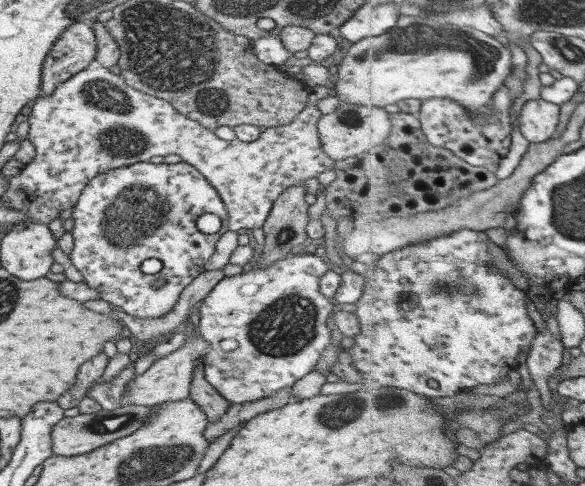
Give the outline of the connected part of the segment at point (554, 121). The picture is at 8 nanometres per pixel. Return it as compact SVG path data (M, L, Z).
M545 98L529 100L520 113L519 125L523 135L532 143L543 143L555 137L561 123L561 105Z

